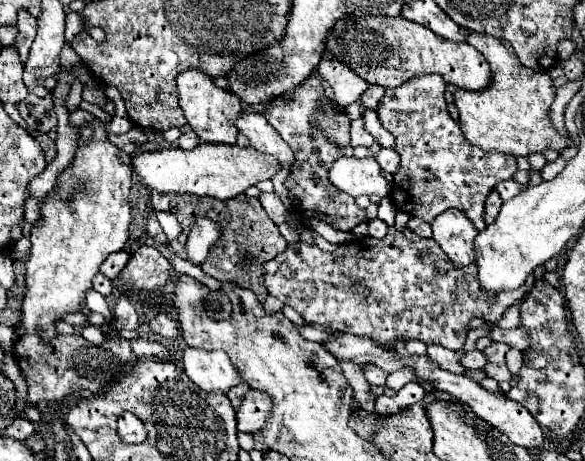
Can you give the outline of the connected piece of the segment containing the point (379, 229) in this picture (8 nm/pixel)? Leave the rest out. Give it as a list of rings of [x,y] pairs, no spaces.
[[[374,218],[374,220],[368,222],[368,234],[370,234],[370,236],[380,238],[380,236],[386,236],[386,232],[388,232],[388,224],[386,224],[386,222],[382,222],[382,220],[378,220],[378,218]]]

